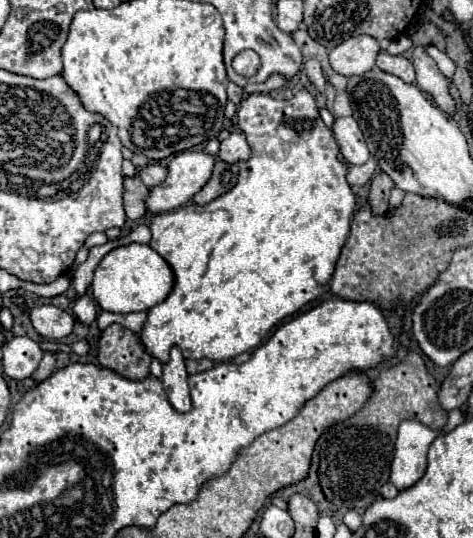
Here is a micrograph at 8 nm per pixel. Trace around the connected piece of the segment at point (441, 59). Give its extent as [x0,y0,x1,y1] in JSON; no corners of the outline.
[426,46,455,79]

